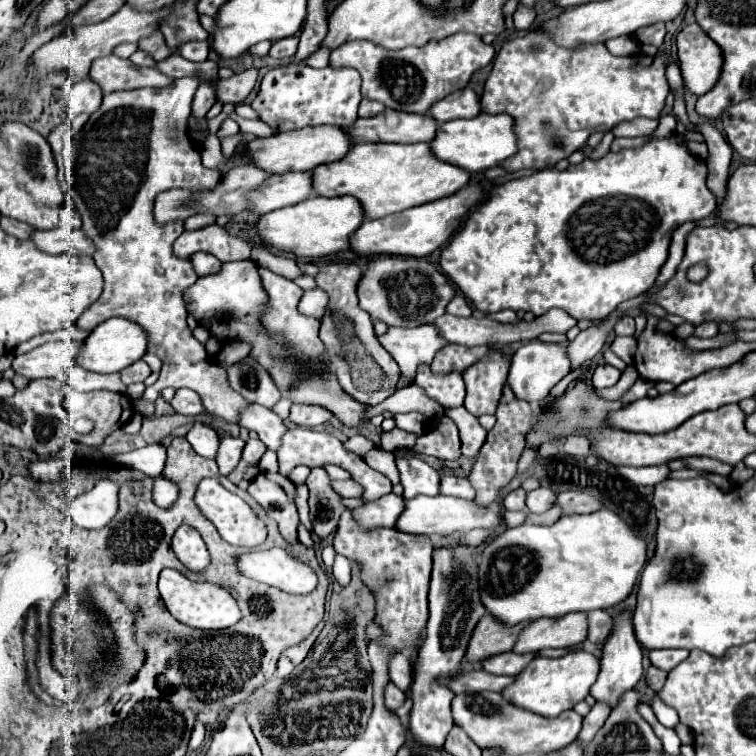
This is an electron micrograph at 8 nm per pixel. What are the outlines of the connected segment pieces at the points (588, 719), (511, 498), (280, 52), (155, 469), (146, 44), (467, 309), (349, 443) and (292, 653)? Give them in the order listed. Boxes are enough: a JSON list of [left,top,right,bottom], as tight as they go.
[[578,703,610,749],[504,489,526,511],[270,37,298,59],[114,443,166,475],[138,31,170,61],[446,295,472,317],[344,434,375,457],[284,623,322,665]]

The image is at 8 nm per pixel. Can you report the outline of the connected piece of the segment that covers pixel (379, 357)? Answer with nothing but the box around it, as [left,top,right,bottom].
[316,263,400,405]

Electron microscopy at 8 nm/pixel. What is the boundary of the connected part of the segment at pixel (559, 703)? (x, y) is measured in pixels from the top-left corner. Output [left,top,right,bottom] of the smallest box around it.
[502,651,600,717]

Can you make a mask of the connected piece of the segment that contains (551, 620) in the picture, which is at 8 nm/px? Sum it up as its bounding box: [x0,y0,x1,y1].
[514,611,586,653]

